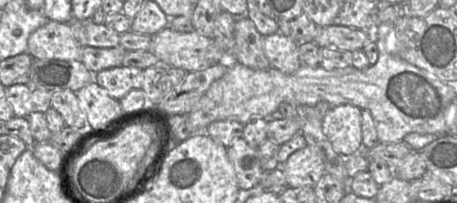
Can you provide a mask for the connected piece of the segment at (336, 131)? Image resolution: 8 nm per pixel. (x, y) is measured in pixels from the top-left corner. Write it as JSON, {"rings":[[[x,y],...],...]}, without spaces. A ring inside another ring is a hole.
{"rings":[[[340,105],[340,106],[331,106],[322,119],[322,130],[330,143],[334,151],[340,155],[352,155],[357,152],[360,152],[363,149],[362,144],[362,111],[368,111],[360,109],[357,106],[353,105]]]}

